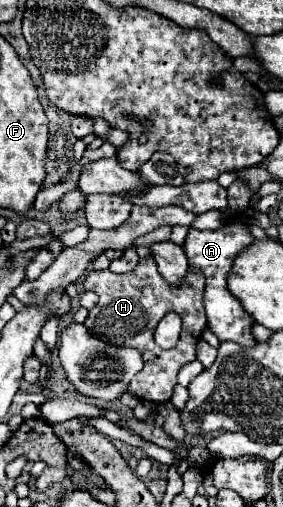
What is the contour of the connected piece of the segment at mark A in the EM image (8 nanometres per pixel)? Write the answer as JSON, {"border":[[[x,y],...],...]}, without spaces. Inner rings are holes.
{"border":[[[233,219],[223,223],[217,231],[197,231],[191,229],[187,235],[187,241],[183,245],[189,265],[193,269],[199,269],[205,275],[205,293],[203,293],[203,307],[207,313],[207,325],[209,329],[219,337],[219,341],[233,341],[243,347],[253,347],[255,337],[251,333],[253,319],[243,311],[241,303],[229,293],[227,289],[227,273],[231,271],[233,259],[243,251],[247,245],[253,243],[253,237],[249,233],[249,227],[241,219]]]}

